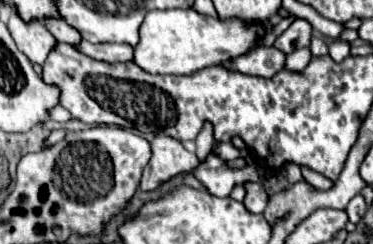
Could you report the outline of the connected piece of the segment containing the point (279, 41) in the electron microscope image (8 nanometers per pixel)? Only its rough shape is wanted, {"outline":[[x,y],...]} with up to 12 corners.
{"outline":[[304,18],[276,38],[274,46],[284,54],[310,46],[312,26]]}

